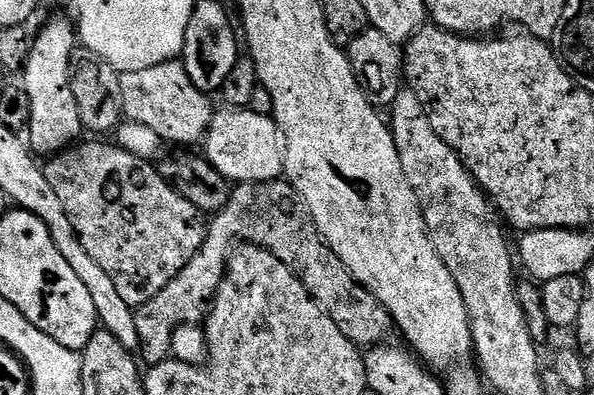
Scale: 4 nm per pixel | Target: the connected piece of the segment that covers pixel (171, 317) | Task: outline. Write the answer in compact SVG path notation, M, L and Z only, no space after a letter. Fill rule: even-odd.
M281 178L259 183L237 184L231 190L228 205L224 205L224 209L209 220L206 228L206 240L196 253L196 257L192 257L192 261L188 261L188 265L184 265L184 269L180 269L180 273L176 273L176 277L172 281L168 281L168 285L164 285L164 289L160 289L160 293L156 293L156 297L152 297L152 301L148 301L135 310L137 348L140 352L142 351L140 359L143 364L153 365L171 358L170 346L176 329L180 329L180 325L201 324L209 315L214 306L214 299L217 298L218 290L222 285L222 278L226 275L226 265L239 241L246 245L263 247L265 251L273 251L280 261L284 261L284 265L288 265L288 269L296 272L298 280L308 289L310 296L326 310L328 317L332 317L332 321L336 321L340 333L344 333L344 337L348 337L358 344L359 348L369 349L389 340L386 338L389 337L390 331L392 332L390 314L380 305L380 301L376 301L376 297L367 287L360 285L352 277L352 273L340 261L340 257L336 257L334 250L326 244L322 234L318 232L318 226L308 209L306 199L300 197L298 190L289 181Z

